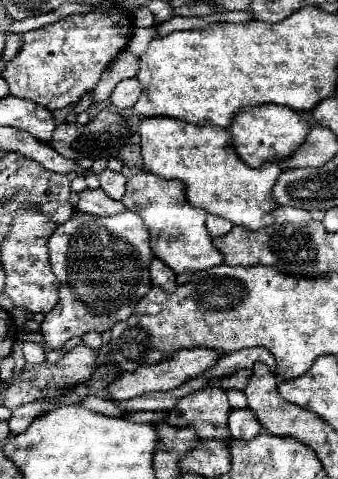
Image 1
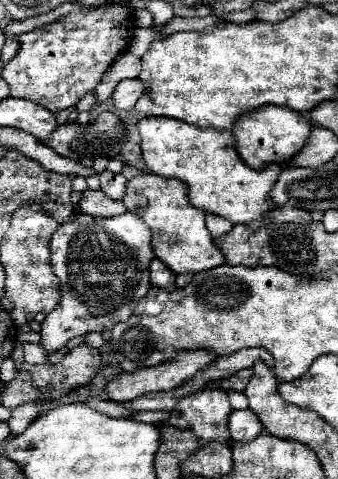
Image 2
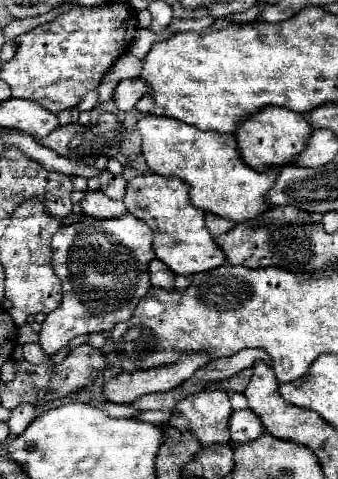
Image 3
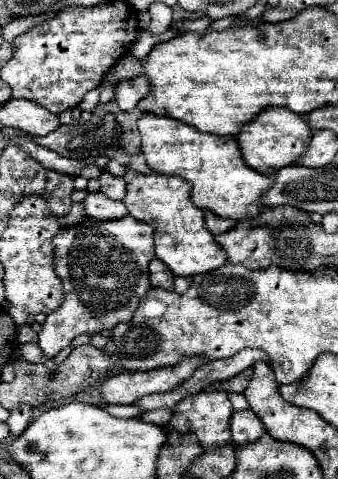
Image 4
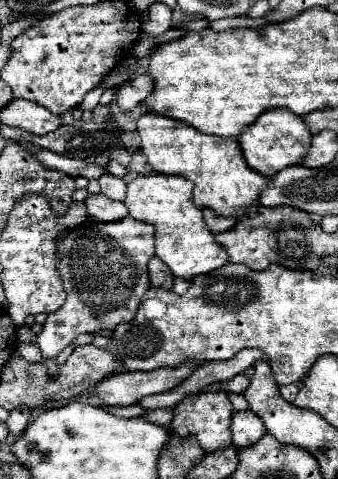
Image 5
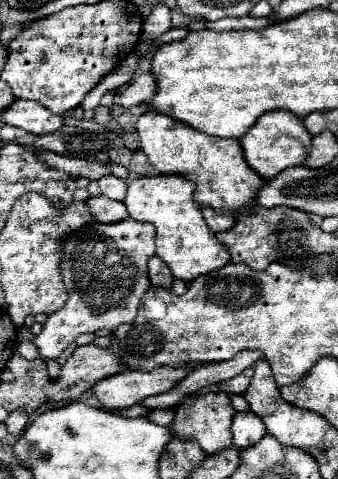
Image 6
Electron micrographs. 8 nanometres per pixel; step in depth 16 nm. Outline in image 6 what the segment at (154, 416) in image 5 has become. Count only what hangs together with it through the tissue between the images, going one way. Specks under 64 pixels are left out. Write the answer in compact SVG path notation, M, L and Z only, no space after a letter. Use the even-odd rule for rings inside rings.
M150 410L146 414L146 418L160 424L160 426L170 426L170 422L174 420L174 412L172 410Z

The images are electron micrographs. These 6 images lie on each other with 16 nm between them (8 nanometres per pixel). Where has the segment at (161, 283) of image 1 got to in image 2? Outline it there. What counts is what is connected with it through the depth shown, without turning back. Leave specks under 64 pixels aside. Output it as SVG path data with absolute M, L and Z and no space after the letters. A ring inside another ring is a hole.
M154 258L150 264L150 282L152 286L160 286L168 292L176 290L176 274L158 258Z

